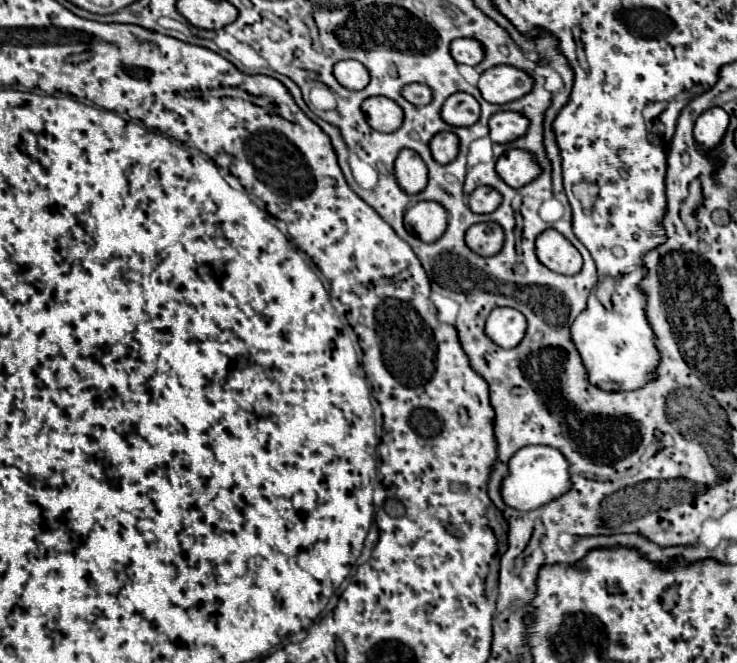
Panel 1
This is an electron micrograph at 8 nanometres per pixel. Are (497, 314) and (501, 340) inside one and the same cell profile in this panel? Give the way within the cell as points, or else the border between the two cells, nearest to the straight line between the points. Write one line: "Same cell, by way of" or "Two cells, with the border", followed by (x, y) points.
Same cell, by way of (499, 327)

